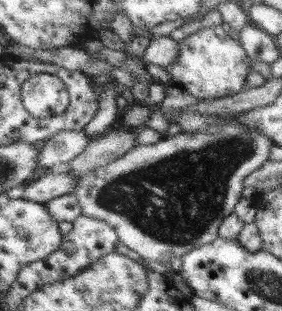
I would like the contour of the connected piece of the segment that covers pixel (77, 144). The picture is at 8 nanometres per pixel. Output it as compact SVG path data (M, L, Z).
M64 131L42 145L40 167L54 167L60 163L72 162L88 149L94 140L86 131Z

